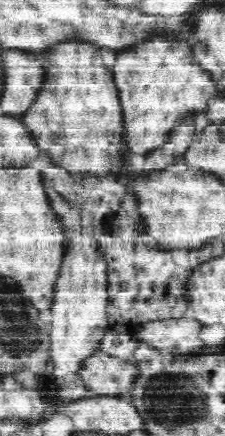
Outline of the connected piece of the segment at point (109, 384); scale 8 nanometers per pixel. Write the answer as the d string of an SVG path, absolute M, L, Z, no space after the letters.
M97 351L84 363L84 370L79 374L85 385L91 389L87 398L127 393L140 382L140 363L134 358L121 359L104 351Z

